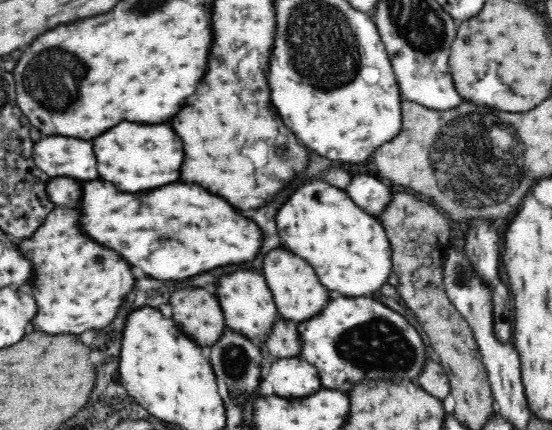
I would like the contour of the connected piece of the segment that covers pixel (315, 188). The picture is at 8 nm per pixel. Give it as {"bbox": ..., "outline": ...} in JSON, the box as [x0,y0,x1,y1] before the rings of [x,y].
{"bbox":[277,180,393,298],"outline":[[[315,180],[297,189],[281,208],[277,216],[277,226],[281,230],[281,240],[287,250],[305,258],[317,272],[323,286],[339,290],[343,296],[359,298],[359,296],[373,296],[379,292],[389,276],[393,274],[391,263],[391,243],[382,223],[368,214],[365,214],[347,194],[346,191],[337,189],[325,180]]]}

